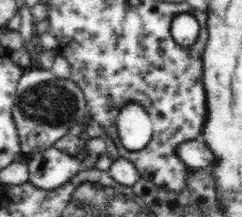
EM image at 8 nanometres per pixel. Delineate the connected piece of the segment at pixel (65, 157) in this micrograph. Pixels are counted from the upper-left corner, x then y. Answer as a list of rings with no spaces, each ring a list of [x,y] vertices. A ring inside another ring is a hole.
[[[50,147],[30,156],[29,180],[37,189],[62,188],[80,171],[80,162],[73,156]]]

